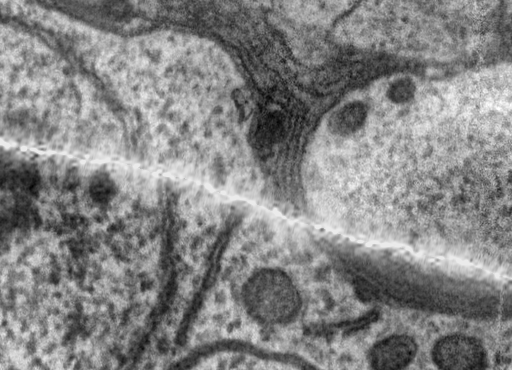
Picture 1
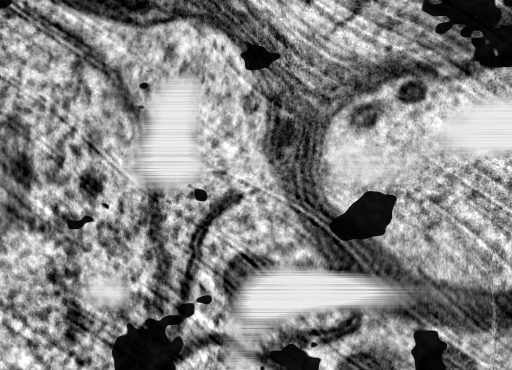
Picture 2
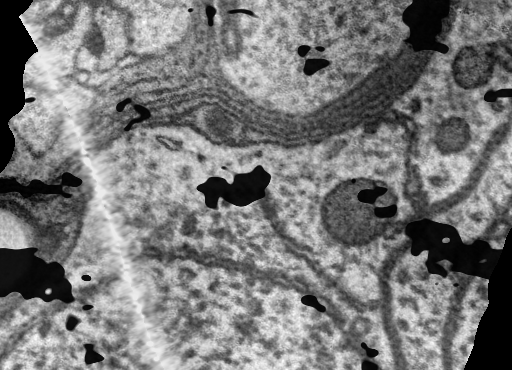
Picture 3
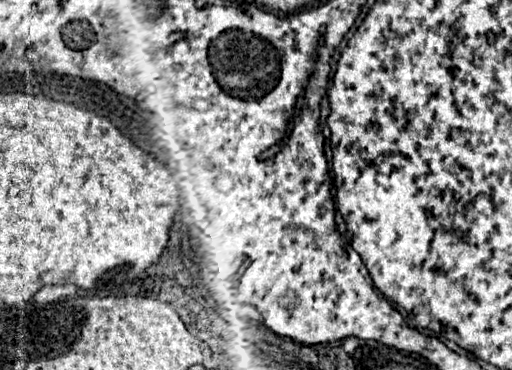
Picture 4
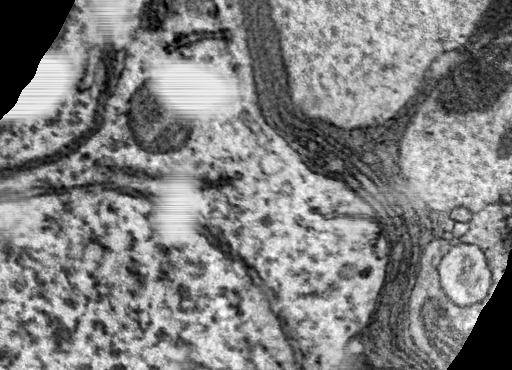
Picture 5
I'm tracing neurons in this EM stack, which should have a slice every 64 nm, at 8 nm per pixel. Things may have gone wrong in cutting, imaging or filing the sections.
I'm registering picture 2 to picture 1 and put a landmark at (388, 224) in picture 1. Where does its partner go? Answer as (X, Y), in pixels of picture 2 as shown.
(400, 216)

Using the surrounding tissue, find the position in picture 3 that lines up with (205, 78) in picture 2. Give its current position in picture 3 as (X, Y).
(132, 185)

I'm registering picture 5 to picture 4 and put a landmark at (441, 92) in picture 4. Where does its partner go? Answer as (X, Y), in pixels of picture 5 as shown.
(89, 306)

